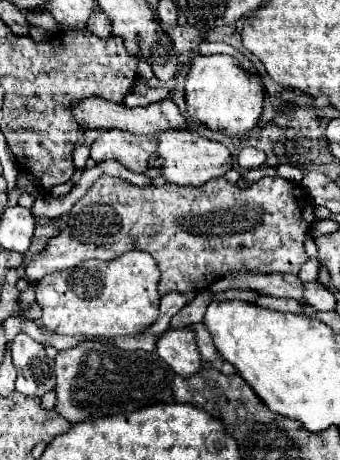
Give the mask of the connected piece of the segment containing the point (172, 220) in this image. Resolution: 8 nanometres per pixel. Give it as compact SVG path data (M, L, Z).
M104 175L88 189L88 193L80 201L74 203L70 211L70 221L64 225L64 229L56 237L48 239L46 247L40 253L26 261L24 273L30 281L40 281L48 273L76 267L76 263L86 259L108 261L120 257L120 253L128 249L138 249L148 251L160 267L160 295L172 291L200 293L204 289L210 289L216 279L240 271L298 275L302 265L308 261L308 255L304 251L304 239L306 235L310 235L314 221L316 215L312 197L304 193L302 201L302 187L284 177L262 177L248 189L238 189L236 185L230 185L224 177L210 179L200 187L178 187L172 183L166 183L162 187L136 187L118 177Z

